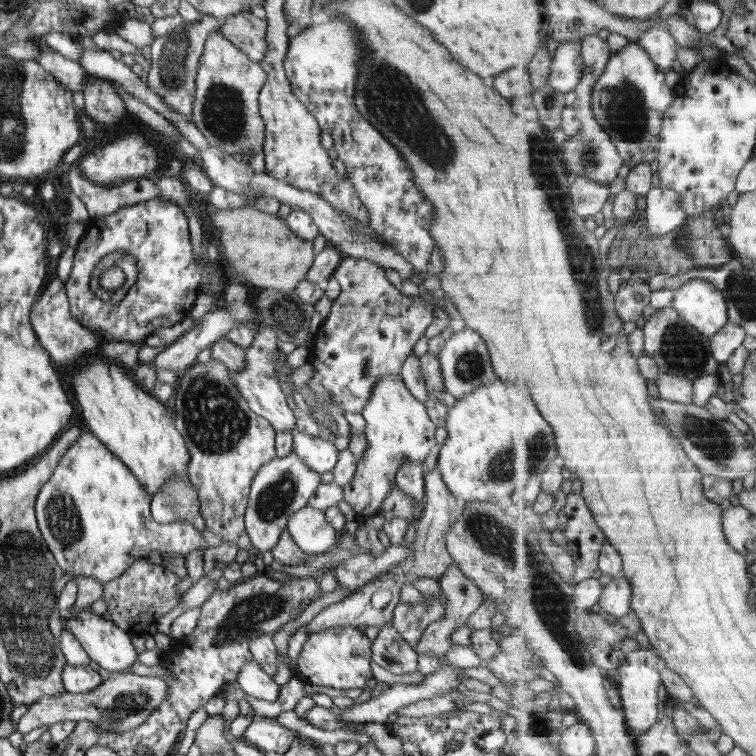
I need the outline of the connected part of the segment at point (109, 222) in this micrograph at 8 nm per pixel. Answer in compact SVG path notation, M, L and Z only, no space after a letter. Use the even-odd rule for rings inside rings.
M156 198L123 206L112 214L88 219L83 237L79 240L75 251L73 267L70 276L65 282L65 291L69 300L70 314L84 327L103 336L109 336L118 342L145 342L145 340L157 330L171 327L181 321L192 311L197 296L200 293L201 270L194 258L191 245L191 231L186 209L162 198ZM112 252L130 254L136 259L138 276L136 282L129 288L124 299L119 303L100 302L100 299L91 291L90 279L96 264Z

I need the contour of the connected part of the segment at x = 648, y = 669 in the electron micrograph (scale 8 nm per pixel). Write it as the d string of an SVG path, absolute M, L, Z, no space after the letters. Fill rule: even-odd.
M642 646L634 652L627 654L626 662L617 671L620 679L620 694L624 703L624 709L627 711L627 717L633 733L640 740L647 730L658 724L658 718L662 714L660 704L662 704L662 686L665 684L665 678L660 668L656 666L660 662L660 655L656 654L657 650L652 646Z

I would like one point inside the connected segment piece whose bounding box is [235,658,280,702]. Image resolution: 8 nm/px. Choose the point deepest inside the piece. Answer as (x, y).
(252, 679)

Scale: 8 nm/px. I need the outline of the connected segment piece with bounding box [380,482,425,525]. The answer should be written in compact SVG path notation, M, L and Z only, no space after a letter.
M393 482L393 489L390 495L384 499L380 514L385 520L392 518L403 518L410 521L412 525L418 524L424 514L425 504L418 505L414 499L406 497L399 486Z

